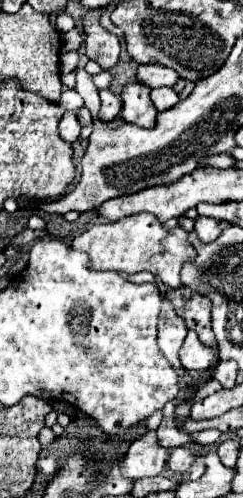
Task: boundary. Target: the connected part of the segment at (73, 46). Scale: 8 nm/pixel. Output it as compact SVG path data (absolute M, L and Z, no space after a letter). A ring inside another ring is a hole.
M78 28L70 30L68 34L62 36L62 52L70 52L70 50L80 50L82 46L82 34Z

